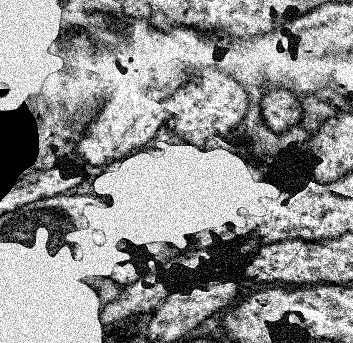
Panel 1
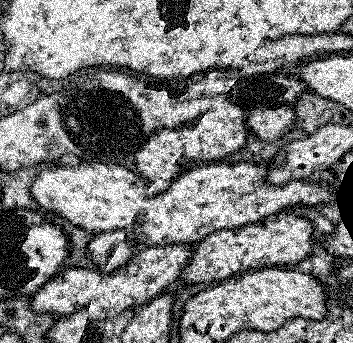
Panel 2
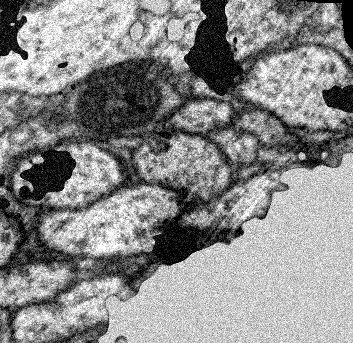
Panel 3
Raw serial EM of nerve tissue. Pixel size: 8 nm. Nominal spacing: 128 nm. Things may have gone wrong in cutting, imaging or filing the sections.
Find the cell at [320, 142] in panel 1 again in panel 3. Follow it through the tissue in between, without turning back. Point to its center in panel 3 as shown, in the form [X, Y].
[248, 201]

